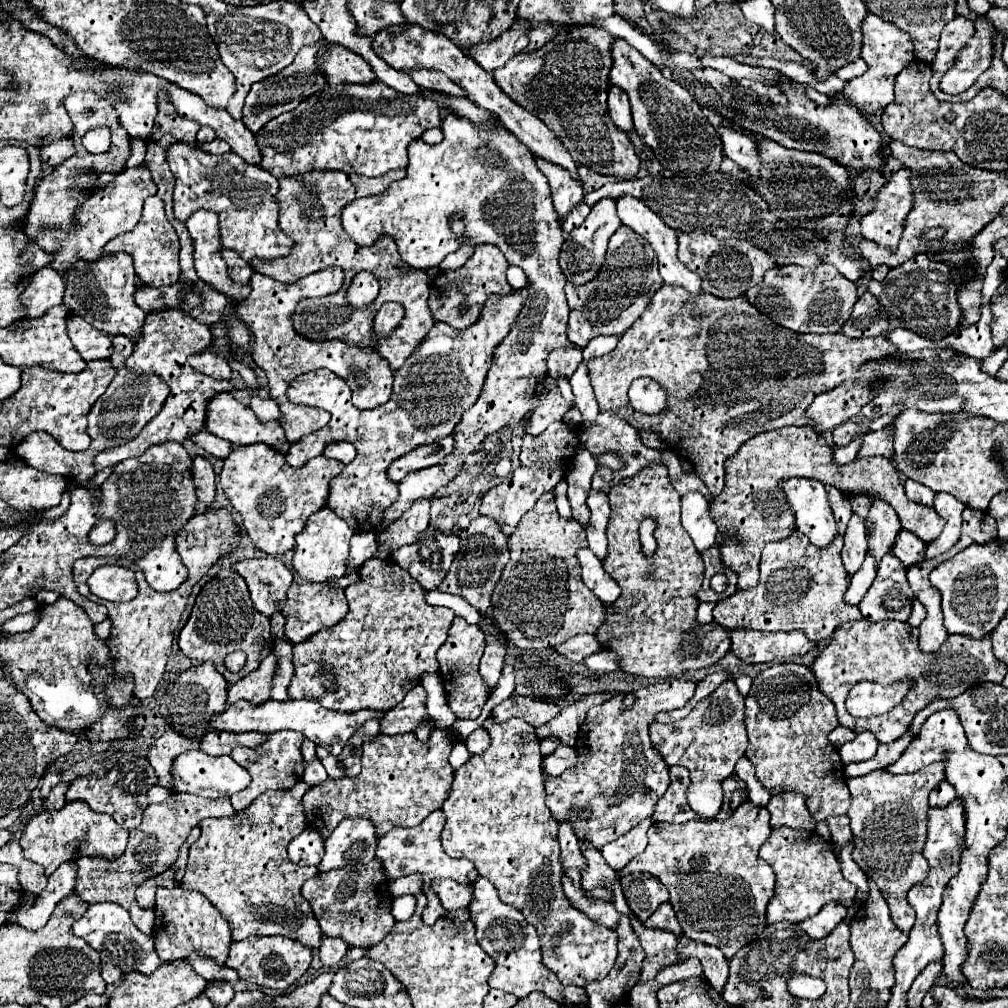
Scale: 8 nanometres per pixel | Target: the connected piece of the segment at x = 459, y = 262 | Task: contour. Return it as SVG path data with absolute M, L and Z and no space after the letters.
M462 245L462 247L456 249L454 253L448 253L438 267L440 267L442 271L458 269L458 267L462 267L462 265L466 263L466 259L472 255L472 251L474 251L474 245Z

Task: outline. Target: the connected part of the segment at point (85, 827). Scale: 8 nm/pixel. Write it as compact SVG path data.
M70 801L62 809L44 809L24 827L20 845L26 859L40 863L50 875L60 863L70 859L80 859L82 855L100 855L106 859L122 855L126 849L128 831L120 827L110 815L94 813L86 801Z

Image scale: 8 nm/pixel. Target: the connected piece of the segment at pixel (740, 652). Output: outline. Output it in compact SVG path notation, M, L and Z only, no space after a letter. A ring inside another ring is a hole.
M738 629L730 633L732 651L746 663L776 663L792 655L804 655L816 643L810 643L800 631L790 633L762 633L752 629Z

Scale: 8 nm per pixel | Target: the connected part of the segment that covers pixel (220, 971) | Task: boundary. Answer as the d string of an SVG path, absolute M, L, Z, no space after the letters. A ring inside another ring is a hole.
M192 953L190 957L186 957L186 961L206 981L223 980L234 983L239 979L239 975L234 969L227 966L221 967L218 963L214 963L212 957L204 957L200 953Z

